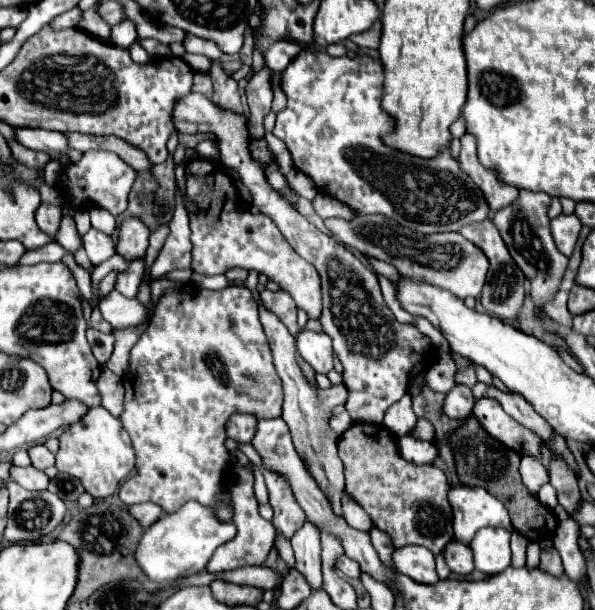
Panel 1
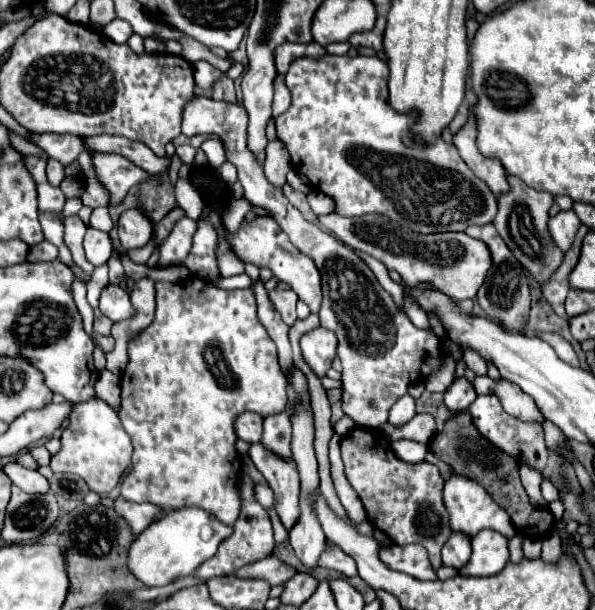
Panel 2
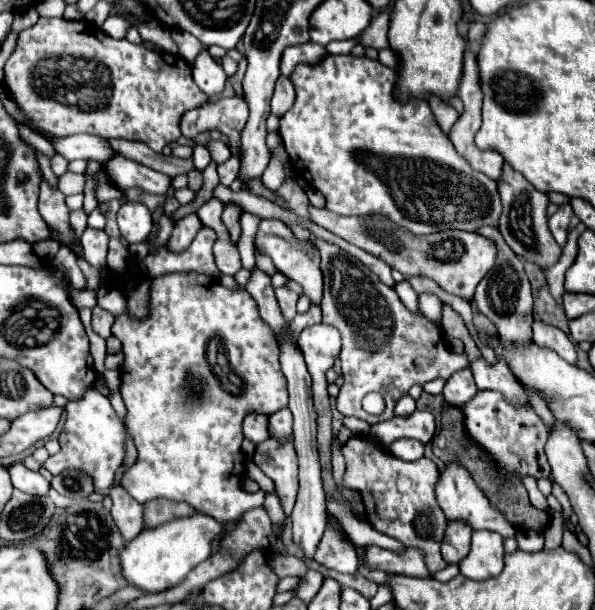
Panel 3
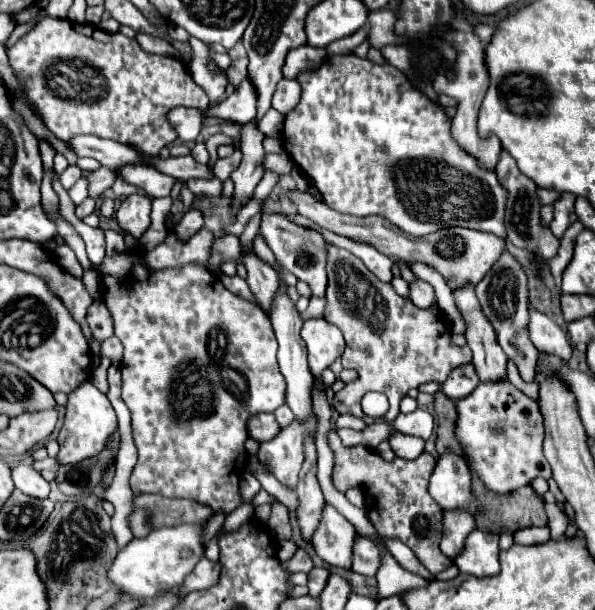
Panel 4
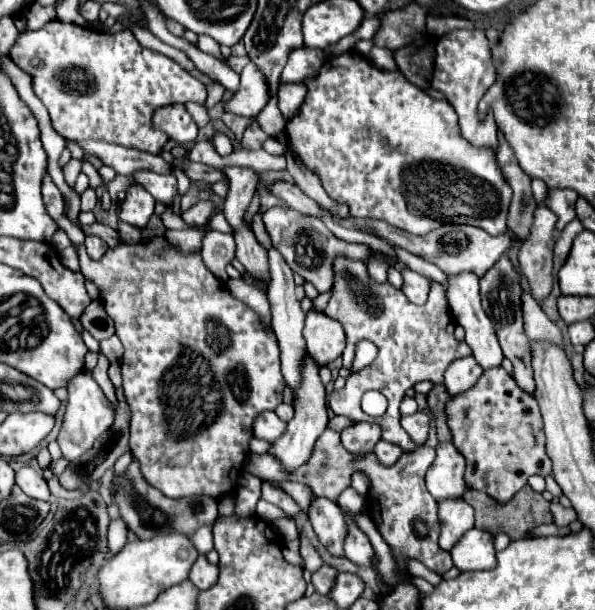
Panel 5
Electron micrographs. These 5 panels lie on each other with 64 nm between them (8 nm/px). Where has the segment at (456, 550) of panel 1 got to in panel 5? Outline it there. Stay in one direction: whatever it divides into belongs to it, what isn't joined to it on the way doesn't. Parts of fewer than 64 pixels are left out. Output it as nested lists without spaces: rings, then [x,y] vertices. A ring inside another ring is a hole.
[[[446,500],[438,506],[440,514],[440,548],[450,552],[454,544],[474,528],[474,508],[464,500]]]

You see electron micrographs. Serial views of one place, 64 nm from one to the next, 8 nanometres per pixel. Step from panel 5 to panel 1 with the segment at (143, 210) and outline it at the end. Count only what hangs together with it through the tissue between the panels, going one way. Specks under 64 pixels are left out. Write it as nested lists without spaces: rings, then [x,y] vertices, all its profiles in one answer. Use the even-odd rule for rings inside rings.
[[[126,218],[120,228],[116,252],[124,256],[124,260],[130,264],[132,260],[144,258],[144,252],[148,248],[148,228],[140,222],[140,218]]]

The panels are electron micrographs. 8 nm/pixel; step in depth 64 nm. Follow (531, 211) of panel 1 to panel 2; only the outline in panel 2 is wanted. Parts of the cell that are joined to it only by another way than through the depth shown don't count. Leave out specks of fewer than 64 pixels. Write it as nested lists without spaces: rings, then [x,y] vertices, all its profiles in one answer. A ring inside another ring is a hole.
[[[508,180],[508,182],[512,186],[512,192],[508,192],[506,196],[502,196],[502,200],[498,200],[498,214],[492,224],[496,226],[506,246],[512,250],[514,258],[524,266],[524,270],[532,274],[532,278],[540,286],[544,286],[564,260],[562,250],[558,250],[548,232],[548,210],[554,202],[554,196],[550,196],[548,192],[534,192],[534,188],[526,188],[522,180]]]

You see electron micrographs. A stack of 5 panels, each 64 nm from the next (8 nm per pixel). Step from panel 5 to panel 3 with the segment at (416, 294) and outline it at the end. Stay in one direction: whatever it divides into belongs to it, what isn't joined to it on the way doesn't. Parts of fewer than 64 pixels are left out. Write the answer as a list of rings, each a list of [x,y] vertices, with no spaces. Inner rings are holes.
[[[420,294],[418,296],[418,300],[420,300],[420,310],[422,310],[422,314],[430,320],[430,322],[434,322],[434,324],[442,324],[442,302],[434,296],[434,294]]]

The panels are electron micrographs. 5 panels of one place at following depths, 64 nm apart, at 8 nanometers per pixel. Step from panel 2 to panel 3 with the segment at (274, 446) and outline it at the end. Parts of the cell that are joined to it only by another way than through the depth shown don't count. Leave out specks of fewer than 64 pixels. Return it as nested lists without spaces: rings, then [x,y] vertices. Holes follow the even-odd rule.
[[[282,408],[274,414],[268,416],[268,432],[270,432],[270,438],[276,438],[278,442],[286,442],[290,438],[290,424],[292,416],[290,416],[290,410],[288,408]]]

